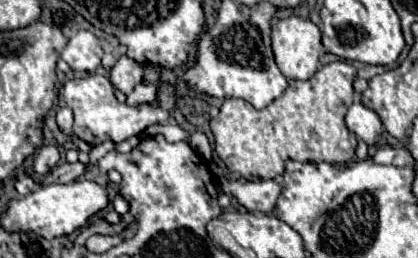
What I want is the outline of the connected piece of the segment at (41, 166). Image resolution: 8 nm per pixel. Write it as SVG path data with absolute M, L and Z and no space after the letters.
M46 145L38 151L38 157L34 157L34 171L40 175L46 175L58 165L58 159L60 159L58 149L52 145Z

